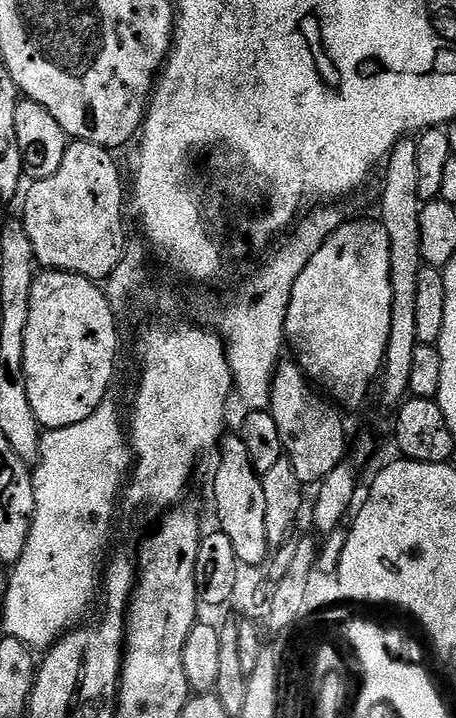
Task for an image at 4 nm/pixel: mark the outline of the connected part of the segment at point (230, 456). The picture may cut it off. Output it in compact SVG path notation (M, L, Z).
M225 435L219 445L219 452L220 465L217 466L216 477L212 480L212 504L216 507L219 531L230 538L237 561L263 565L270 545L266 538L266 494L262 490L261 473L254 470L254 462L250 462L246 442L242 442L239 435Z

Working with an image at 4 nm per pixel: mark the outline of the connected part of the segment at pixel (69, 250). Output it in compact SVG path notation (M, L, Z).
M72 140L66 150L66 158L62 158L62 166L58 170L58 174L50 174L50 178L42 178L41 180L31 181L27 185L24 196L24 213L22 219L24 229L30 238L30 244L34 246L34 254L36 255L37 265L41 269L51 270L54 272L73 272L79 276L85 276L87 280L95 280L104 282L111 277L112 272L122 262L126 251L126 243L124 244L124 204L126 208L126 180L120 177L120 168L116 165L116 160L109 149L98 146L94 142L86 142L85 140Z

